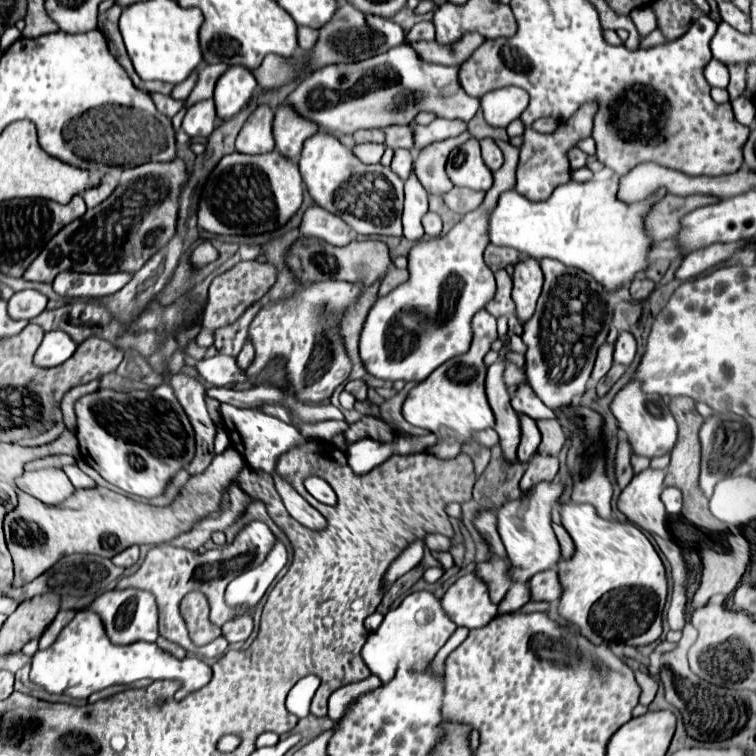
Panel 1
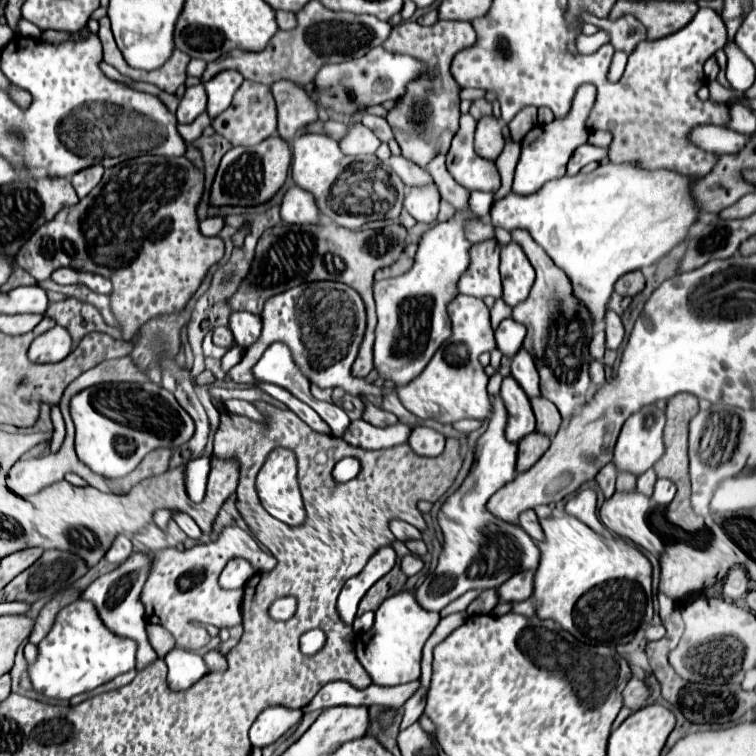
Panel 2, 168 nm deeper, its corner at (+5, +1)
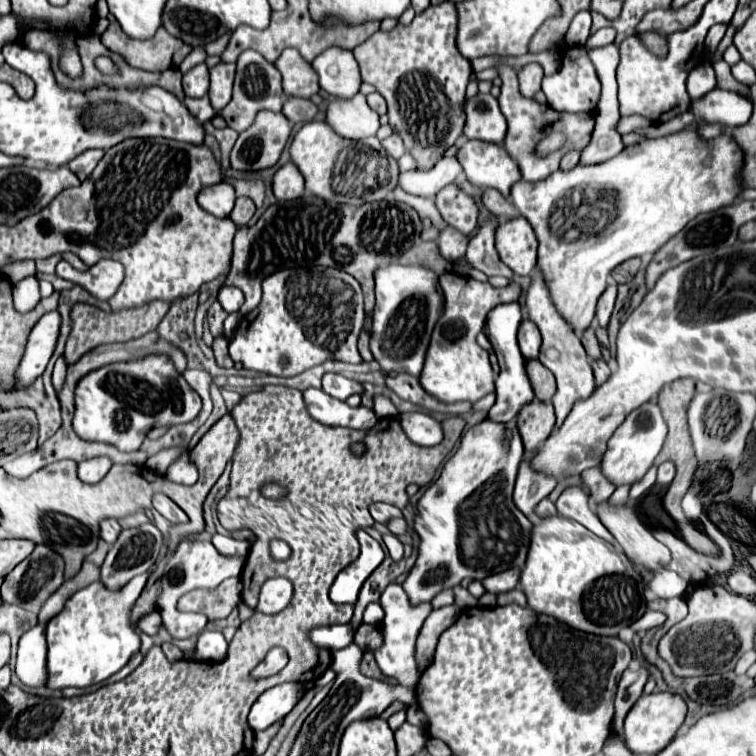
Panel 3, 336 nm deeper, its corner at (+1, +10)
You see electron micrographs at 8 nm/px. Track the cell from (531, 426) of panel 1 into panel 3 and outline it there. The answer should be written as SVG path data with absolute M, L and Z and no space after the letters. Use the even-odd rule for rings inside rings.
M518 302L498 304L486 316L486 336L488 336L490 344L492 344L494 354L498 356L498 364L500 364L500 374L496 378L496 402L494 402L494 406L490 408L490 412L486 416L488 420L494 420L494 422L510 422L510 420L514 420L518 416L518 410L534 398L532 386L530 386L526 370L524 370L524 358L520 354L518 340L516 340L516 332L518 332L520 320L522 320L522 314L520 314Z

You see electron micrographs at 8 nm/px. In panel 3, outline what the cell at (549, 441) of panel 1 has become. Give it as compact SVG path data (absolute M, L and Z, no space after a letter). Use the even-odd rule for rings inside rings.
M534 358L526 360L524 364L526 364L526 374L528 374L528 380L532 384L536 398L542 402L550 400L556 390L556 380L550 374L550 370L546 370L546 366L542 366L540 360L534 360Z

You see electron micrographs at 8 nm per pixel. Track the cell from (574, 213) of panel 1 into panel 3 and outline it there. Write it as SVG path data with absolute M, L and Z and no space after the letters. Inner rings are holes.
M692 124L680 132L628 146L608 162L596 166L578 164L570 172L558 170L544 180L520 180L512 186L512 204L532 224L538 236L536 266L546 278L550 300L558 314L574 326L578 336L590 326L596 302L606 290L610 272L618 264L628 258L654 254L698 214L734 204L740 194L738 166L742 166L742 152L734 146L730 132L722 132L712 140L700 140ZM576 186L582 190L592 188L596 194L610 192L616 216L604 230L588 230L588 238L568 242L550 228L550 216L554 214L556 202Z

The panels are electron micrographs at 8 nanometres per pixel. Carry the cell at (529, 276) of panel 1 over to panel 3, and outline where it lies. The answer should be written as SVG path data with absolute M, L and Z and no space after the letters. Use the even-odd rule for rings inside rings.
M526 218L506 220L496 230L496 250L500 260L514 270L514 274L528 276L536 266L536 234Z

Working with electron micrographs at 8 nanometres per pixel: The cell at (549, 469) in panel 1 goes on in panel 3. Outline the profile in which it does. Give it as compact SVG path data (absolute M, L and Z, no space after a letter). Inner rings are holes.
M534 398L518 412L518 430L526 452L534 452L554 428L554 408L552 402L540 402Z

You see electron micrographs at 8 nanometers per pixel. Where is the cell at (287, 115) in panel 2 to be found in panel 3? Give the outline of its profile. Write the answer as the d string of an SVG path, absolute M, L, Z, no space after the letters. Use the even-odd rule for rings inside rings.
M286 48L278 62L276 68L282 74L282 86L288 96L302 96L310 98L312 94L318 94L318 74L314 74L314 68L310 62L306 62L298 50Z

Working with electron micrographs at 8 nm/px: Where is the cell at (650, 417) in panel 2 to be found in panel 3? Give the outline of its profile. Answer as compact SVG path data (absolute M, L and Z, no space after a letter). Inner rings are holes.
M646 402L638 410L632 410L630 416L626 416L626 420L610 436L606 454L602 456L602 462L600 462L602 474L606 474L606 478L610 478L610 482L616 482L616 486L638 482L648 472L654 458L658 456L658 452L664 444L666 432L668 432L666 422L656 404Z

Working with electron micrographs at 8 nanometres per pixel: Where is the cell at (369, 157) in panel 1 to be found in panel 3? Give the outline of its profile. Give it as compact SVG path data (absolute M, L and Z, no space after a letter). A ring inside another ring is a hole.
M360 92L348 100L330 100L326 106L326 122L336 134L352 140L374 136L380 128L378 114L368 106L366 96Z

